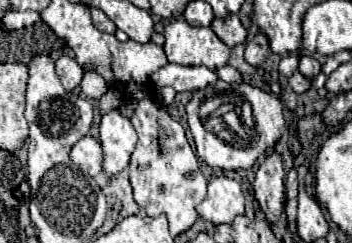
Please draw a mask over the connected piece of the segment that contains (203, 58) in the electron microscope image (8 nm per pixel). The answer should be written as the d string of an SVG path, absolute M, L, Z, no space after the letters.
M183 17L165 23L165 55L177 65L205 65L217 69L227 63L231 49L211 31L211 27L193 27Z

